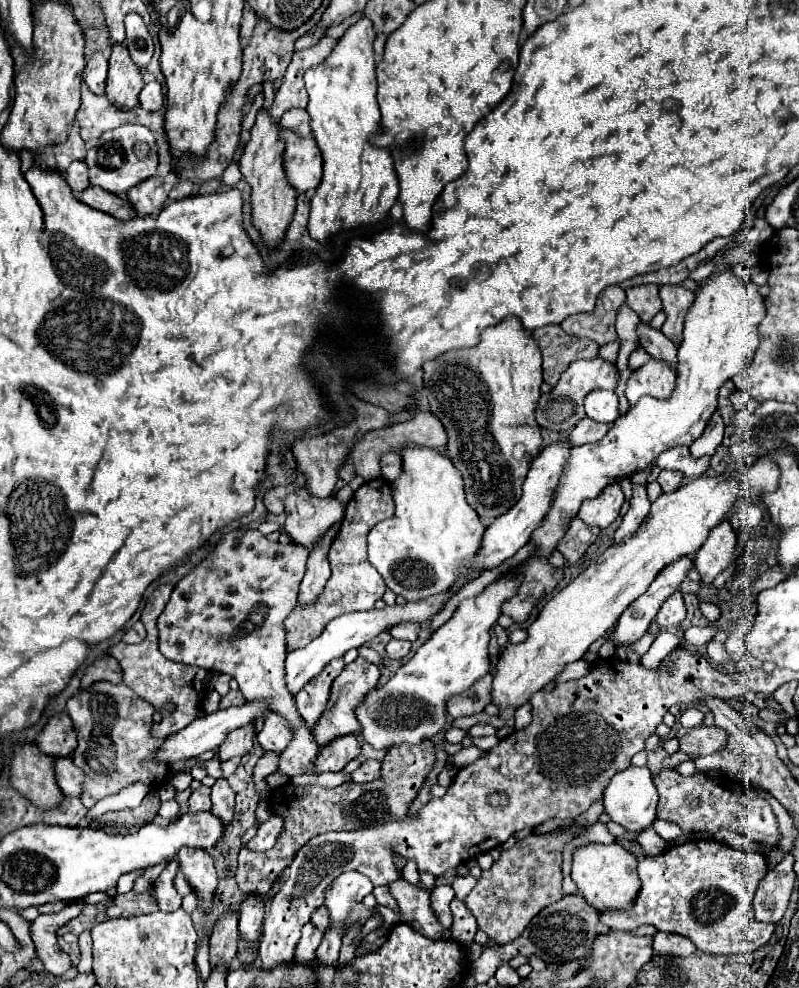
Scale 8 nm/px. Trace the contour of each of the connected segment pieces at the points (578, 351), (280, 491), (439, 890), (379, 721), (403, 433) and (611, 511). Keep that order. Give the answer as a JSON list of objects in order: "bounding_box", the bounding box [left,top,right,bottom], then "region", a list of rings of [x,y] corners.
[{"bounding_box":[532,325,598,385],"region":[[[546,325],[540,329],[534,329],[532,337],[538,341],[542,349],[542,369],[544,369],[544,381],[548,385],[556,385],[560,379],[560,373],[576,361],[576,359],[594,359],[598,355],[598,345],[590,339],[578,339],[572,335],[566,335],[560,325]]]},{"bounding_box":[264,485,296,515],"region":[[[288,485],[288,487],[272,487],[270,491],[266,491],[264,493],[264,505],[266,505],[266,509],[270,511],[270,513],[274,513],[274,515],[280,515],[284,509],[284,497],[292,491],[292,489],[296,489],[296,485]]]},{"bounding_box":[430,885,454,929],"region":[[[438,885],[438,887],[434,887],[430,899],[432,899],[432,909],[436,911],[440,923],[446,929],[450,929],[450,925],[452,925],[452,913],[450,913],[448,905],[454,899],[454,889],[450,885]]]},{"bounding_box":[356,573,522,749],"region":[[[504,573],[486,585],[478,597],[460,601],[454,615],[432,633],[432,637],[416,651],[416,655],[396,671],[396,675],[380,689],[374,689],[356,709],[364,739],[374,749],[390,749],[398,743],[418,745],[444,727],[446,703],[452,695],[466,691],[474,681],[488,673],[490,629],[502,613],[502,603],[512,599],[522,583],[520,573]]]},{"bounding_box":[346,411,448,481],"region":[[[418,411],[410,421],[404,421],[404,423],[396,423],[388,429],[376,429],[376,431],[368,431],[360,441],[354,443],[354,447],[350,449],[350,455],[346,459],[346,463],[352,463],[354,465],[354,473],[364,477],[366,481],[374,479],[374,477],[380,477],[380,455],[386,453],[388,449],[392,451],[400,451],[404,445],[424,445],[424,447],[444,447],[448,443],[448,433],[446,429],[440,425],[440,421],[430,415],[428,411]]]},{"bounding_box":[578,485,624,529],"region":[[[610,485],[610,489],[606,489],[600,497],[596,497],[592,501],[584,501],[584,505],[578,511],[578,517],[586,525],[606,529],[620,515],[622,503],[624,503],[624,495],[622,495],[620,487]]]}]

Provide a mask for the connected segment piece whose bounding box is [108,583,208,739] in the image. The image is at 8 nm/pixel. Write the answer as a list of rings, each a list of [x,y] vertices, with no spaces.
[[[164,583],[160,587],[154,589],[154,593],[146,599],[144,611],[140,621],[146,627],[146,639],[138,645],[128,645],[124,641],[112,645],[108,649],[108,655],[114,657],[120,667],[122,667],[122,683],[126,687],[130,687],[138,697],[142,697],[144,701],[150,701],[156,709],[162,707],[166,701],[174,703],[174,711],[172,713],[164,713],[164,725],[152,725],[152,737],[164,739],[170,733],[176,733],[180,729],[184,729],[190,721],[194,721],[202,709],[202,699],[204,699],[204,679],[208,675],[208,671],[200,669],[200,667],[190,667],[190,665],[182,665],[176,661],[168,661],[164,655],[158,653],[158,629],[156,629],[156,619],[162,613],[166,601],[170,599],[174,585],[172,583]]]

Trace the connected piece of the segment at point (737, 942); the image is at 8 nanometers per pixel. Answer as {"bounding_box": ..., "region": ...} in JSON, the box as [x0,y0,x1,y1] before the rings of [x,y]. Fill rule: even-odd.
{"bounding_box":[600,839,774,953],"region":[[[692,839],[684,845],[674,845],[666,853],[660,853],[656,857],[650,857],[642,851],[642,847],[634,845],[630,849],[638,859],[638,875],[642,881],[640,897],[636,897],[636,905],[630,909],[630,913],[604,913],[600,917],[600,923],[608,929],[620,929],[620,931],[632,931],[640,925],[654,925],[662,933],[678,933],[688,937],[696,949],[708,951],[708,953],[752,953],[758,947],[766,945],[768,939],[774,933],[774,925],[760,923],[754,919],[752,901],[756,887],[760,879],[768,873],[764,855],[760,853],[748,853],[732,849],[720,841],[714,839]]]}

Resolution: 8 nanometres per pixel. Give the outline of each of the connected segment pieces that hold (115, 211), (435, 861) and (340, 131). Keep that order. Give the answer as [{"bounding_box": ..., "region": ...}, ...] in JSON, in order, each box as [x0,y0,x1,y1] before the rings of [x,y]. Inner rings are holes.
[{"bounding_box":[78,187,134,221],"region":[[[88,187],[86,191],[80,193],[78,197],[82,203],[86,203],[92,209],[98,209],[102,213],[108,213],[120,221],[128,221],[134,217],[132,209],[128,209],[128,201],[124,201],[122,197],[104,193],[104,189],[96,189],[96,187]]]},{"bounding_box":[258,647,746,971],"region":[[[676,647],[670,657],[672,669],[666,669],[662,665],[658,665],[656,669],[646,669],[642,663],[624,661],[616,655],[610,659],[598,659],[596,663],[592,663],[592,669],[586,677],[568,683],[556,683],[550,693],[546,693],[544,689],[534,693],[530,699],[532,723],[520,731],[512,731],[496,747],[486,751],[480,759],[458,769],[452,785],[448,787],[442,799],[430,799],[418,813],[408,815],[400,821],[344,833],[322,833],[320,837],[308,841],[288,867],[288,881],[284,883],[284,889],[272,899],[270,911],[266,913],[264,933],[260,937],[258,947],[258,967],[268,971],[282,967],[294,959],[294,949],[298,945],[302,927],[310,921],[312,909],[324,903],[326,889],[340,873],[360,871],[374,885],[388,885],[400,877],[392,861],[392,853],[400,853],[408,861],[414,859],[418,869],[440,877],[446,869],[454,869],[460,863],[470,861],[474,855],[486,853],[502,845],[510,835],[520,829],[534,829],[536,825],[554,817],[574,819],[584,813],[592,803],[602,799],[604,789],[616,773],[630,767],[632,755],[644,749],[644,741],[656,731],[656,725],[662,723],[662,715],[672,705],[698,705],[700,701],[704,701],[704,697],[732,699],[746,692],[745,685],[743,687],[746,683],[744,675],[722,675],[712,669],[706,657],[696,655],[686,647]],[[498,791],[508,795],[508,803],[502,807],[492,807],[486,797]]]},{"bounding_box":[304,17,398,245],"region":[[[362,17],[344,33],[326,61],[304,73],[310,97],[306,111],[312,117],[312,133],[324,159],[324,177],[310,201],[308,231],[310,237],[322,245],[328,245],[330,237],[340,231],[354,231],[382,223],[398,201],[398,179],[390,153],[368,143],[380,123],[372,49],[374,37],[372,21]]]}]

